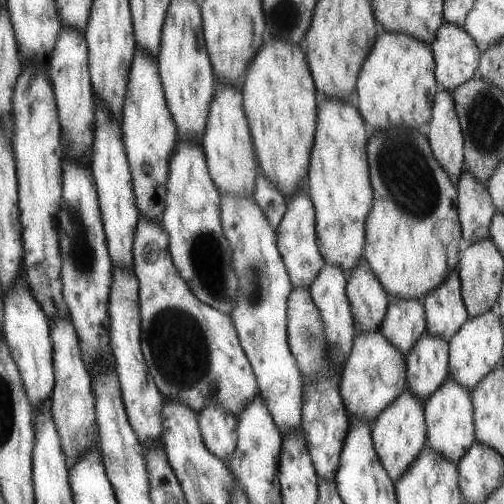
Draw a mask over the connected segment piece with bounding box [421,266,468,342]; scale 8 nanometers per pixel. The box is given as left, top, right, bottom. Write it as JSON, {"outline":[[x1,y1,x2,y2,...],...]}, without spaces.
{"outline":[[458,267,447,274,447,278,422,298,425,313,425,331,449,342,449,338,467,320,467,313,461,298]]}

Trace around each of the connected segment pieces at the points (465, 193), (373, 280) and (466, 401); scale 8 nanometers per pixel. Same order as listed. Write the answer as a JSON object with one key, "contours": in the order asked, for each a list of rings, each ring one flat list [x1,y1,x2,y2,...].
{"contours":[[[463,171,457,178,455,206,463,245,489,238,490,220,496,210,486,185,469,172]],[[361,259,347,273,344,291,356,332,360,335,378,330,387,310,389,296,365,259]],[[447,373,447,378,439,384,439,388,426,398,423,403,423,416,425,425,426,445,435,450,437,454,445,456,453,464,457,464,461,457,475,442,473,436,474,424,472,417,472,404,470,392,457,384,453,376]]]}

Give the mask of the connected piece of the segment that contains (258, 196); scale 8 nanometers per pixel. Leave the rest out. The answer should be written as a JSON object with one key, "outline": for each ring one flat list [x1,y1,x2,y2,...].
{"outline":[[257,168,255,186,253,186,253,200,263,212,263,216,269,222,271,230,275,230,286,209,287,198,269,182,263,178,263,174]]}

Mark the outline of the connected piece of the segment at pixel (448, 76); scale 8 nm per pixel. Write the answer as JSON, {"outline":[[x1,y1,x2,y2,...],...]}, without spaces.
{"outline":[[443,21,428,45,435,61,435,80,440,88,453,92,473,77,480,52,464,28]]}

